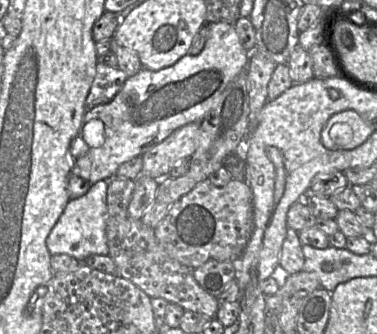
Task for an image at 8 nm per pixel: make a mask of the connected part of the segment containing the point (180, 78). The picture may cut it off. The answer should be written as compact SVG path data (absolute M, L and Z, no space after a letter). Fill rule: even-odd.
M210 23L208 38L199 54L186 54L173 65L158 71L142 68L137 74L126 79L121 90L110 102L86 110L69 148L72 160L67 186L69 199L83 196L100 180L112 179L121 164L142 155L179 127L200 122L215 105L226 86L247 67L249 53L240 42L233 23Z

